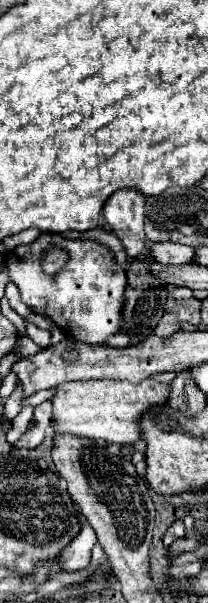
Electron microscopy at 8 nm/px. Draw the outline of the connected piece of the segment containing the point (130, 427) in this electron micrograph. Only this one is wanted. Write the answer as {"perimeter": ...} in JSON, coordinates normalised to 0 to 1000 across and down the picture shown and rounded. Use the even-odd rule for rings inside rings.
{"perimeter":[[[731,627],[663,637],[596,630],[404,630],[404,633],[317,633],[269,643],[250,660],[260,673],[260,713],[346,723],[404,726],[490,726],[529,736],[615,736],[673,730],[673,697],[692,683],[731,673],[808,667],[817,637],[750,633]]]}

